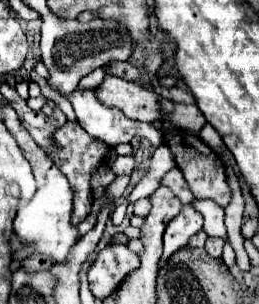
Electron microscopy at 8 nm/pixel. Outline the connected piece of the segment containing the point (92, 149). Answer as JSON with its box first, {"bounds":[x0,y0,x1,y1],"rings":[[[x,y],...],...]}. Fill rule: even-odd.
{"bounds":[49,127,109,225],"rings":[[[61,127],[57,133],[55,133],[55,141],[59,145],[59,151],[49,155],[55,165],[61,169],[61,173],[69,179],[71,183],[71,189],[75,193],[75,199],[73,199],[73,223],[79,225],[87,213],[91,211],[91,203],[93,203],[93,197],[91,197],[91,187],[89,187],[89,177],[91,177],[91,171],[103,163],[103,157],[107,155],[109,147],[105,143],[101,143],[99,139],[93,139],[91,135],[87,135],[81,127],[77,129],[71,129],[71,127]]]}

